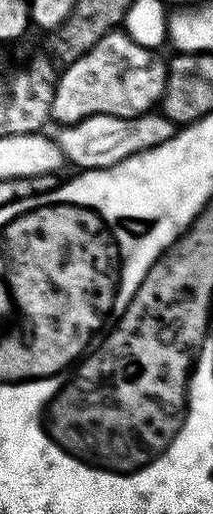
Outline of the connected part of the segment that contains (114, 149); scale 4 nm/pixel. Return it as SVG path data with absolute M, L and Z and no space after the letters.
M162 111L142 112L139 116L87 116L79 124L69 124L58 129L57 143L63 152L64 161L68 165L76 164L76 169L90 170L93 168L111 168L120 164L125 158L139 156L145 150L161 146L175 137L177 126Z

